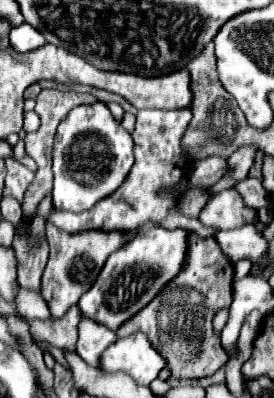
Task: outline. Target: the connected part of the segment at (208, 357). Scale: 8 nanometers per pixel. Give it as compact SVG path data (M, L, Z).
M188 231L188 255L186 255L186 261L184 261L184 267L180 269L180 273L164 287L164 291L160 291L160 295L156 295L156 299L152 303L148 303L148 307L144 307L142 311L138 311L132 319L128 319L128 323L124 323L116 335L118 337L128 337L136 331L142 331L146 333L148 341L152 343L152 347L168 361L168 369L170 369L170 377L172 379L198 379L198 377L208 377L212 373L216 373L222 365L226 365L228 361L228 353L226 349L222 347L222 341L220 341L220 335L212 335L208 331L202 331L198 329L196 335L186 335L186 325L192 325L194 319L200 319L204 321L208 315L208 319L212 321L214 315L224 309L224 307L230 307L232 303L232 283L234 283L234 265L232 261L220 251L216 239L200 239L196 233Z

